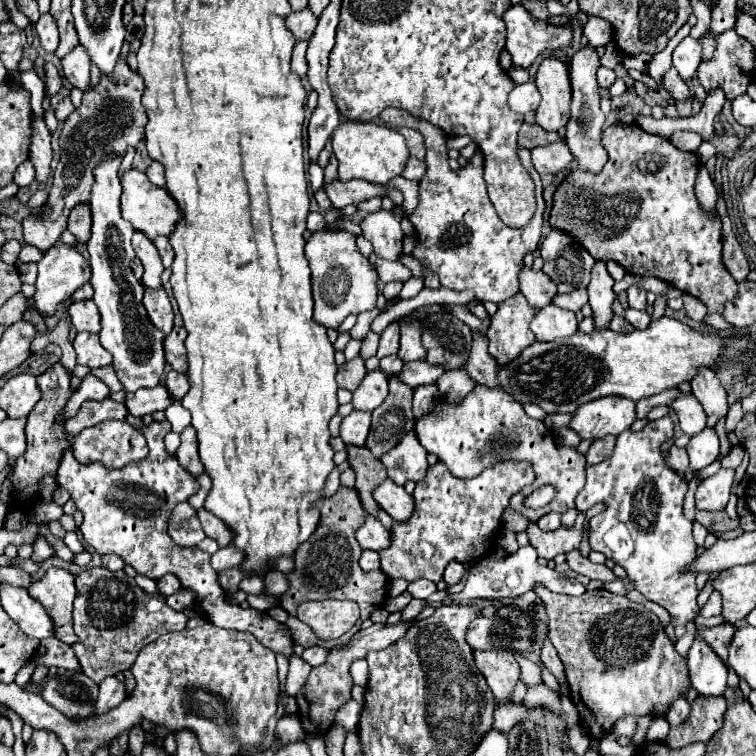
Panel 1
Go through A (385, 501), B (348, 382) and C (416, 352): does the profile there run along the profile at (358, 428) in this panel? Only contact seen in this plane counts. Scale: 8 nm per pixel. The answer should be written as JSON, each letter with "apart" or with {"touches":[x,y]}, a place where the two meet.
{"A":"apart","B":"apart","C":"apart"}

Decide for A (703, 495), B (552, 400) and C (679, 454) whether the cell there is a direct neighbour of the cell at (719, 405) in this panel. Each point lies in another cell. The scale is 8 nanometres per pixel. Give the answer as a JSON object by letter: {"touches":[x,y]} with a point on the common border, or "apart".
{"A":"apart","B":{"touches":[698,368]},"C":"apart"}

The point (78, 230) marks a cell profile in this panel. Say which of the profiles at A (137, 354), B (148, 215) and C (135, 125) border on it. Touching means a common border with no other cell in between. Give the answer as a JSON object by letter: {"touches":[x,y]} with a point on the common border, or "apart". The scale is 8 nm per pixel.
{"A":{"touches":[91,222]},"B":"apart","C":{"touches":[71,210]}}

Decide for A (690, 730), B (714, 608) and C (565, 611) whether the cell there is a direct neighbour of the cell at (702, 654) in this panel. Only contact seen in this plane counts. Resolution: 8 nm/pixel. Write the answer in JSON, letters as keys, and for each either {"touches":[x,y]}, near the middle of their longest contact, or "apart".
{"A":{"touches":[710,696]},"B":"apart","C":{"touches":[688,671]}}

